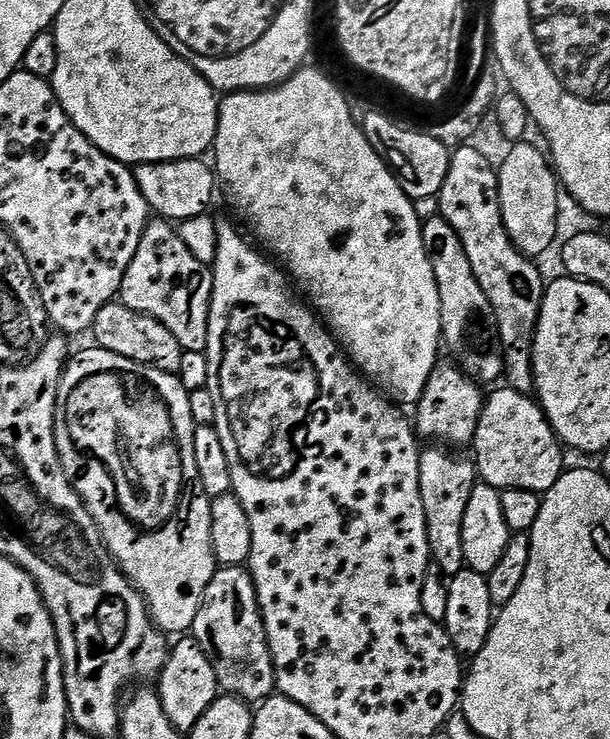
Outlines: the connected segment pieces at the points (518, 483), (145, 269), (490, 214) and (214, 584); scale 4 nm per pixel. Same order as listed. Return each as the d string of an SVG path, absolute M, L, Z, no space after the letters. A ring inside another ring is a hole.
M497 387L493 396L489 395L484 401L484 409L480 411L476 437L473 438L470 448L476 451L474 463L479 479L491 488L514 490L530 490L541 494L548 492L558 482L558 478L566 471L564 464L564 452L560 439L556 437L556 431L550 426L550 422L544 417L544 409L531 395L519 392L516 388Z
M163 218L149 219L146 230L142 234L142 242L138 242L138 254L134 254L134 262L130 262L130 270L126 270L126 278L122 278L118 300L119 303L125 304L130 310L138 310L142 314L146 314L150 318L162 322L162 326L166 326L166 330L170 330L170 334L174 334L174 338L178 338L180 347L185 352L196 351L207 353L208 319L210 318L210 302L212 301L212 269L209 265L198 262L198 258L194 258L194 254L190 254L190 246L186 246L186 242L182 242L179 231L169 221Z
M472 147L457 148L451 153L446 182L438 197L438 212L450 222L454 234L458 234L466 258L470 258L470 270L474 270L474 278L478 278L478 286L482 286L486 298L490 298L497 317L502 318L503 339L509 349L516 348L517 370L528 374L532 370L532 337L536 335L546 280L532 265L535 263L510 242L502 222L497 169Z
M224 566L214 574L210 586L206 586L190 636L198 642L198 646L202 646L206 658L210 658L216 681L227 695L245 702L263 702L273 695L276 671L251 572L240 566Z

